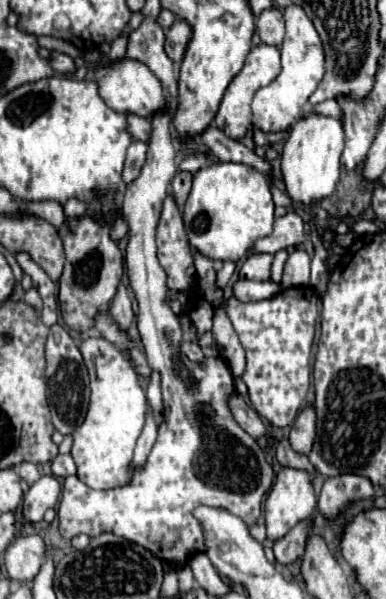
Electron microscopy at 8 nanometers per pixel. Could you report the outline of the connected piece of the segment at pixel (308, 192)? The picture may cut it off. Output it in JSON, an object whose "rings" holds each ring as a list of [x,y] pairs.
{"rings":[[[312,113],[296,121],[282,149],[282,177],[292,201],[310,205],[324,197],[330,197],[340,177],[342,151],[344,151],[344,129],[338,119]]]}

